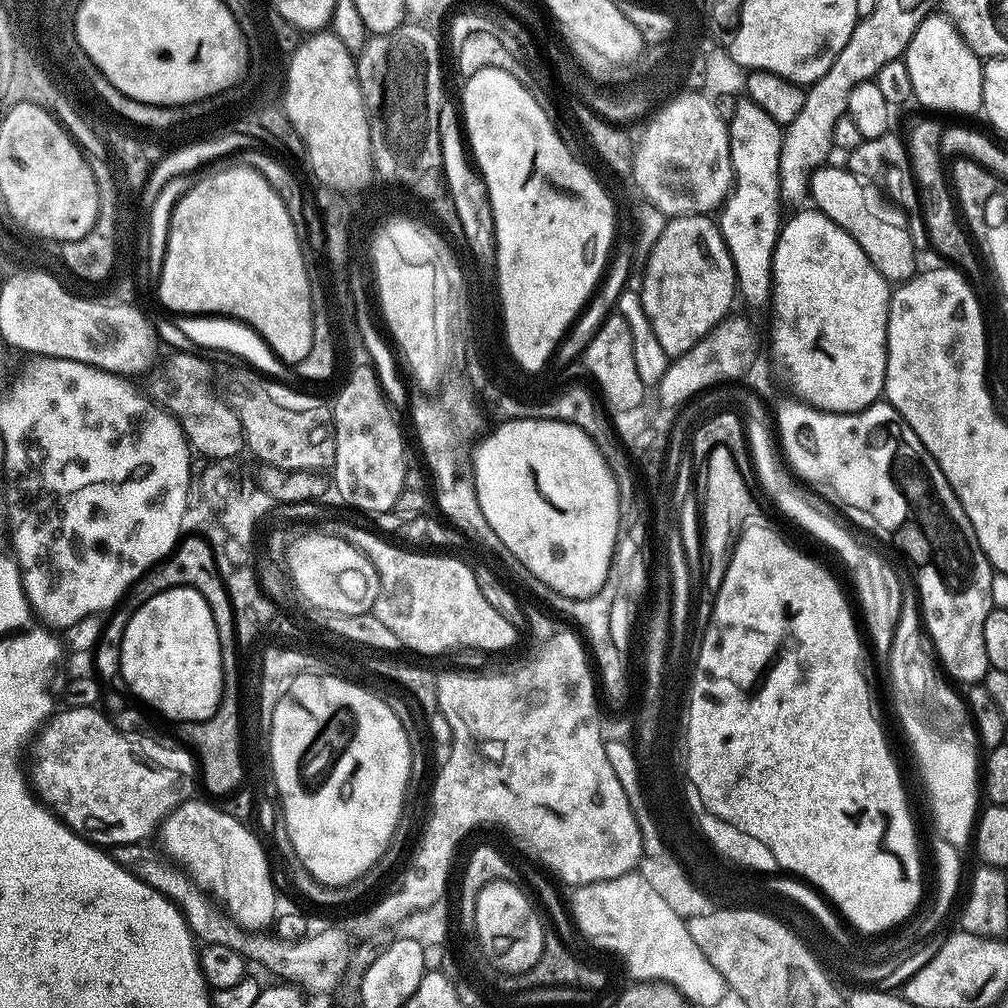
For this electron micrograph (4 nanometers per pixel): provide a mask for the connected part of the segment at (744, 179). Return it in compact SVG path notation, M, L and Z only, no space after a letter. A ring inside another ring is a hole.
M747 98L737 99L734 118L727 125L734 183L718 212L720 233L732 255L743 299L744 296L748 300L760 300L763 296L765 299L770 288L767 283L760 284L760 272L771 273L772 252L782 227L780 155L784 133L762 106ZM744 288L748 289L744 292Z

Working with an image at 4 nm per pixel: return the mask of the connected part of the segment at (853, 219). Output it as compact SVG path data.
M821 166L812 173L810 185L810 200L813 200L815 211L822 212L826 218L830 218L870 258L870 262L880 271L885 280L889 282L903 282L916 275L918 265L916 256L918 249L914 242L910 242L910 234L903 223L895 224L892 220L880 216L878 209L872 205L872 200L868 197L865 181L854 172L849 172L847 167L828 168Z

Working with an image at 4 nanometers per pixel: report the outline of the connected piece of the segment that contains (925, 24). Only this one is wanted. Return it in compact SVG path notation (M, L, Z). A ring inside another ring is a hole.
M925 15L921 19L918 30L914 30L914 38L910 38L910 46L904 51L902 57L909 71L910 82L913 83L915 103L920 103L924 108L933 108L936 112L977 112L984 107L984 64L976 51L964 40L959 29L948 18L947 15L940 16Z

